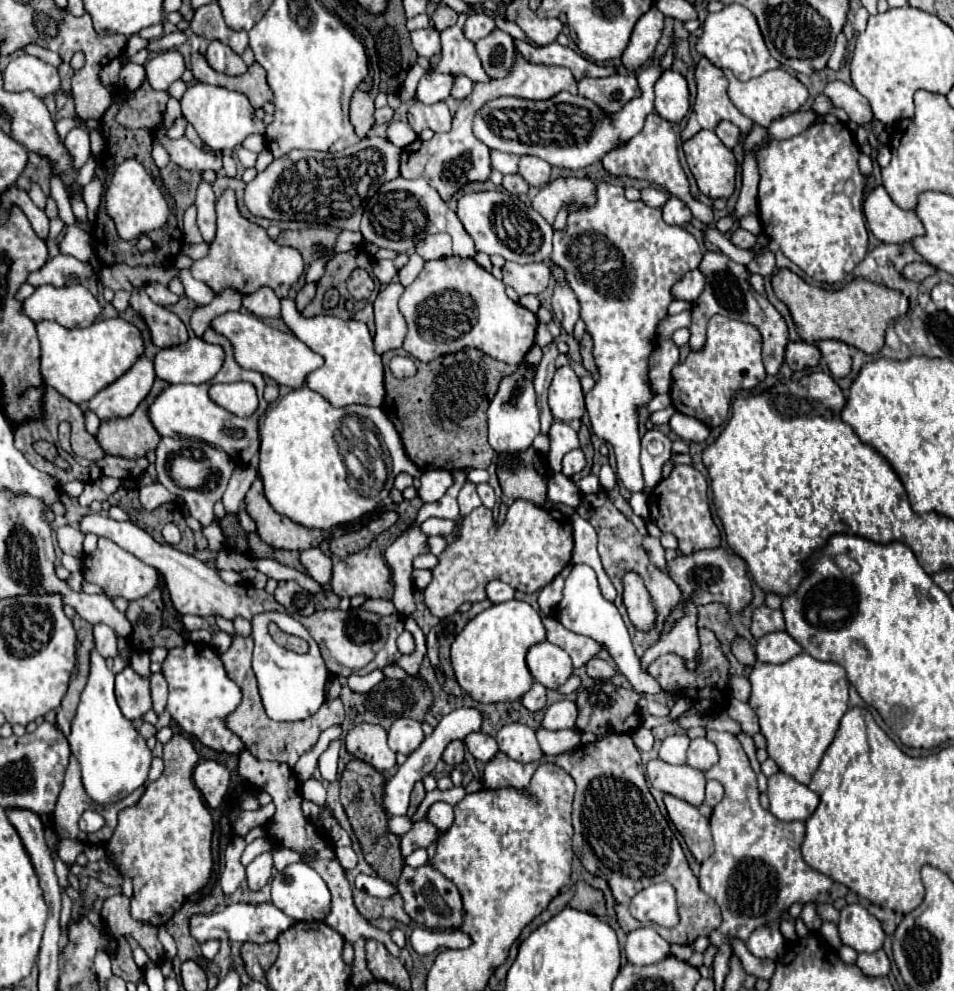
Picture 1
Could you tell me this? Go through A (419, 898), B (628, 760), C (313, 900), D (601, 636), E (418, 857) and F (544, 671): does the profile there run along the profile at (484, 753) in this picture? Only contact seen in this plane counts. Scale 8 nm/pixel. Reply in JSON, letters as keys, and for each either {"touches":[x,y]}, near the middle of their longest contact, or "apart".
{"A":"apart","B":{"touches":[492,758]},"C":"apart","D":"apart","E":"apart","F":"apart"}

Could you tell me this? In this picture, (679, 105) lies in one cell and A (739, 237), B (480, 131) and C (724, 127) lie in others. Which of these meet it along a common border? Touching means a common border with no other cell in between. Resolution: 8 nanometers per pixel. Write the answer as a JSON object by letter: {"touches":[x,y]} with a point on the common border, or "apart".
{"A":"apart","B":{"touches":[654,91]},"C":"apart"}

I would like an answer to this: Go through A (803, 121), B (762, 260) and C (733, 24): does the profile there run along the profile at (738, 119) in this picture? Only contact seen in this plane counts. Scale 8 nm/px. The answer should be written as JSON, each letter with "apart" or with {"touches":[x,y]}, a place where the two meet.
{"A":"apart","B":"apart","C":{"touches":[712,64]}}

